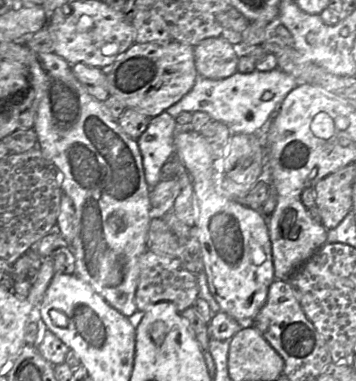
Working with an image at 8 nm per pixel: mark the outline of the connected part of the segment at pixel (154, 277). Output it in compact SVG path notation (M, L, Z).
M147 249L139 257L138 268L139 278L135 292L135 304L140 312L144 312L149 306L160 301L173 303L180 312L192 307L193 302L199 296L195 275L188 271L176 257L158 255Z

